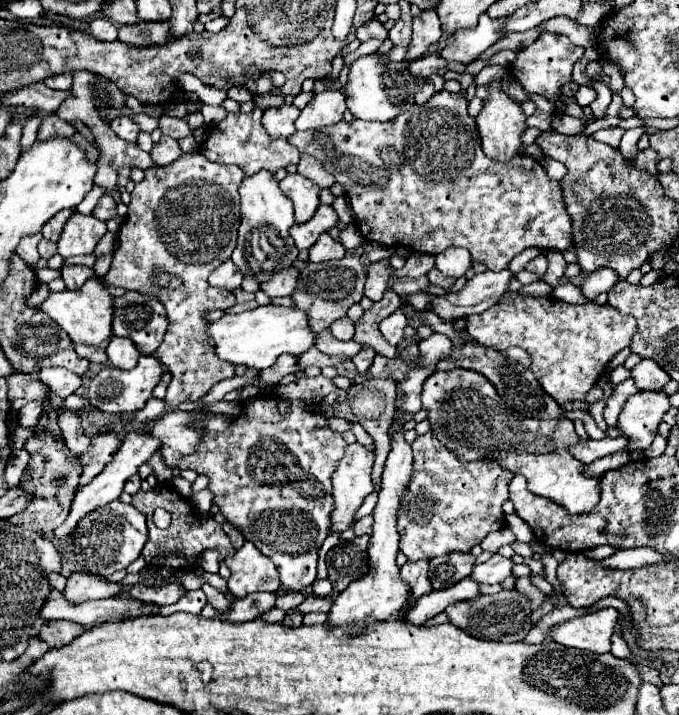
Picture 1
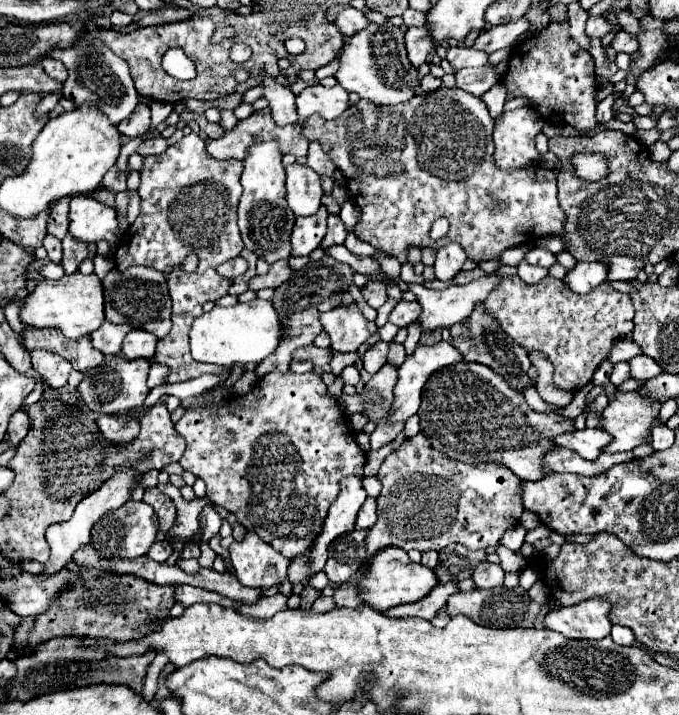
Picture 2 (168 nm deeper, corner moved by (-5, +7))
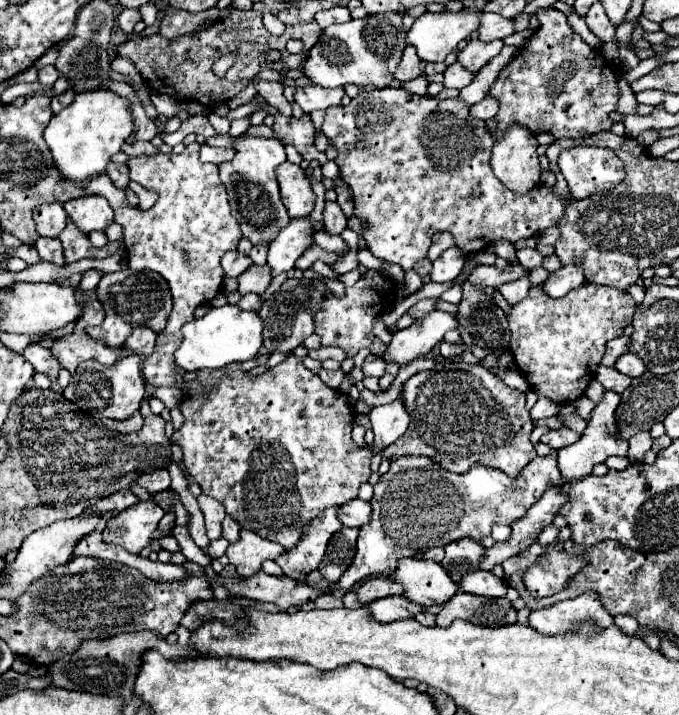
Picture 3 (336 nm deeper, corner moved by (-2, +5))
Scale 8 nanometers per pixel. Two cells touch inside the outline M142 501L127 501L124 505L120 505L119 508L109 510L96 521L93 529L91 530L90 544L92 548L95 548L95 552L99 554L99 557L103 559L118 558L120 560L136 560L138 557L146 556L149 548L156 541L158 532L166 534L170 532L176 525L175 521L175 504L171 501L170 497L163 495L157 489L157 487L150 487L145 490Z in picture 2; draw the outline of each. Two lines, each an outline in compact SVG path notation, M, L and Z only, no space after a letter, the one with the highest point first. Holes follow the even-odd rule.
M150 487L145 490L143 495L143 502L151 505L151 508L155 510L155 514L159 520L158 532L166 534L170 532L176 525L175 521L175 504L171 501L170 497L163 495L157 489L157 487Z
M127 501L119 508L109 510L96 521L91 530L90 544L103 559L136 560L146 556L156 541L159 520L151 505L142 501Z

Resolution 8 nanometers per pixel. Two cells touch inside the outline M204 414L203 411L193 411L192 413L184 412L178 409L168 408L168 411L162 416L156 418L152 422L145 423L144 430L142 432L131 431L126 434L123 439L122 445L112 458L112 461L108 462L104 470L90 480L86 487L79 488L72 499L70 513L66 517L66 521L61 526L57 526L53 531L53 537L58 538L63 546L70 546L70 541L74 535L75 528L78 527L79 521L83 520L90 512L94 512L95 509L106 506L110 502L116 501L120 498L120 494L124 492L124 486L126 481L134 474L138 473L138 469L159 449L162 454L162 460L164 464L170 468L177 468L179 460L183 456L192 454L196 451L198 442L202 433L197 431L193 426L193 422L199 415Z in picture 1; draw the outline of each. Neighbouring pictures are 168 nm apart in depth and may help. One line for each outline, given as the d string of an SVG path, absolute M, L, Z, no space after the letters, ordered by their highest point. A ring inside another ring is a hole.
M168 408L168 411L152 422L145 423L144 432L160 440L160 454L164 464L170 468L177 468L183 456L196 451L202 433L197 431L193 422L203 411L184 412Z
M131 431L125 436L122 445L114 454L112 461L105 465L104 470L102 470L98 476L95 476L94 479L90 480L89 484L86 484L86 487L77 489L76 495L74 495L74 499L72 499L70 513L66 517L66 521L54 529L53 537L58 538L63 546L70 546L75 528L78 527L78 523L83 520L83 517L86 517L90 512L94 512L95 509L106 506L106 504L110 504L110 502L120 498L120 494L124 492L126 481L134 474L137 474L140 466L148 462L152 454L160 449L161 446L158 438L149 436L145 434L144 431Z

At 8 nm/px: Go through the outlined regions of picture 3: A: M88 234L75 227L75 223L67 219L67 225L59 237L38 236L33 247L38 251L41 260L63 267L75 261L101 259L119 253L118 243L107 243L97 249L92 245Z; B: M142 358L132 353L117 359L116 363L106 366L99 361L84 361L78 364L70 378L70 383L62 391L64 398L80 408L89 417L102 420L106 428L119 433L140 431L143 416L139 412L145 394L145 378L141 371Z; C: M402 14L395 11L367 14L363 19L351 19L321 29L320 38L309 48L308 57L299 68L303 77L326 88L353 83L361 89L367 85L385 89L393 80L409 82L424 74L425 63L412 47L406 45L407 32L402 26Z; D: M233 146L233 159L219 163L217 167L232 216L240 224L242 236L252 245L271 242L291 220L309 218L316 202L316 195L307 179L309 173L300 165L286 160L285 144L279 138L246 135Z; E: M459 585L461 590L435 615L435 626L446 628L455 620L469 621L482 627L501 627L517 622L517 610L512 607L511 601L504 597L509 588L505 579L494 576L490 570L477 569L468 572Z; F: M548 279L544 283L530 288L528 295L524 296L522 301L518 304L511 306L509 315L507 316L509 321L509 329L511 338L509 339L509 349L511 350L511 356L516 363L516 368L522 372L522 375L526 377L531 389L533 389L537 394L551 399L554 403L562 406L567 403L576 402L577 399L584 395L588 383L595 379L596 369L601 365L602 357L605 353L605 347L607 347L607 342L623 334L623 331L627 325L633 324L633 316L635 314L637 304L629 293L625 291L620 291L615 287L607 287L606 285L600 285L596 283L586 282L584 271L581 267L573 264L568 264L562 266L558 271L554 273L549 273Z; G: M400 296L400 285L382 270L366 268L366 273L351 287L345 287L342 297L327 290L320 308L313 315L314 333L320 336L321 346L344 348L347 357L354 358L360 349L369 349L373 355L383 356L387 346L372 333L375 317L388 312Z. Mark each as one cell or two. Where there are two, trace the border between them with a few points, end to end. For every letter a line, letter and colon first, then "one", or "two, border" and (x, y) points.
A: two, border (56, 238), (61, 243), (66, 264)
B: two, border (138, 412), (128, 418), (112, 419), (106, 417), (102, 420)
C: two, border (407, 46), (402, 51), (401, 59), (392, 71), (393, 79)
D: two, border (286, 161), (284, 160), (275, 169), (275, 176), (281, 203), (291, 219)
E: two, border (460, 591), (485, 597), (503, 597)
F: two, border (585, 282), (572, 288), (559, 298), (548, 297), (542, 291), (541, 284)
G: one

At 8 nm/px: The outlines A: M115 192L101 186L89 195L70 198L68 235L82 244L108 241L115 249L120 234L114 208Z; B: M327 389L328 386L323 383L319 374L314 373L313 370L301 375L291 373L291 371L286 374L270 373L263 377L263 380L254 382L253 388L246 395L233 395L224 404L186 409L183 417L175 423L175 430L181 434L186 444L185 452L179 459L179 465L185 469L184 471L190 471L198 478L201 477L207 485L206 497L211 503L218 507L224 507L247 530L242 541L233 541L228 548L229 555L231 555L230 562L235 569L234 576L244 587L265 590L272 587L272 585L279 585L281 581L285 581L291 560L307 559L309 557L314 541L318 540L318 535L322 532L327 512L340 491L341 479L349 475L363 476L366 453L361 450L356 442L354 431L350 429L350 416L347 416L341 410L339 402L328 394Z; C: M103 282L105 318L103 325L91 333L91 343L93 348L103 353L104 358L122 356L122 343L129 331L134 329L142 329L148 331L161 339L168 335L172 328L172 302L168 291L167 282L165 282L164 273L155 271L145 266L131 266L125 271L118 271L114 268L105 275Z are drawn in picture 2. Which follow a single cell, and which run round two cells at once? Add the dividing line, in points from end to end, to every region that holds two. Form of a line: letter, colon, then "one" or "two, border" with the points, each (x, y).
A: two, border (89, 196), (101, 202), (113, 206)
B: two, border (247, 532), (256, 532), (268, 544), (290, 560)
C: two, border (106, 321), (128, 323), (132, 327)

